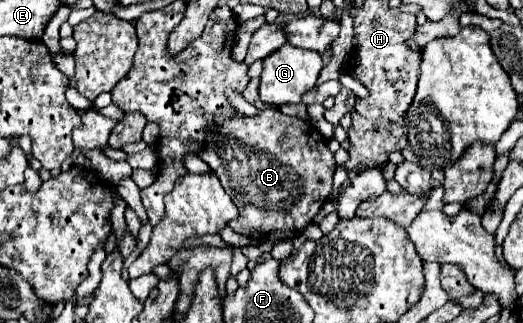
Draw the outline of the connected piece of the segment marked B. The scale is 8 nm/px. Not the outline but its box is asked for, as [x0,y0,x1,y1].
[200,108,336,242]

